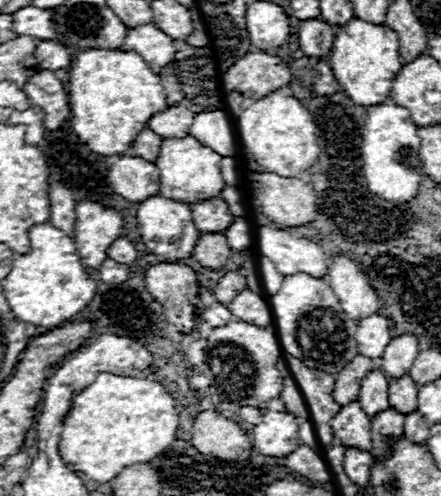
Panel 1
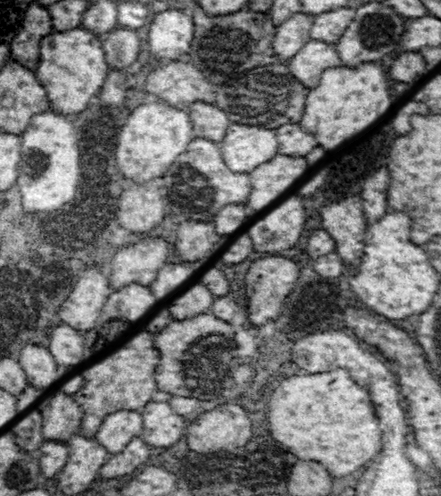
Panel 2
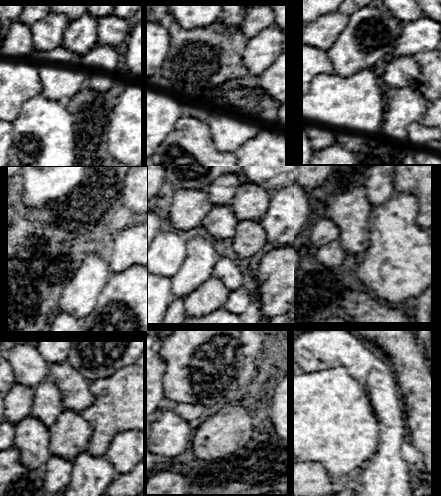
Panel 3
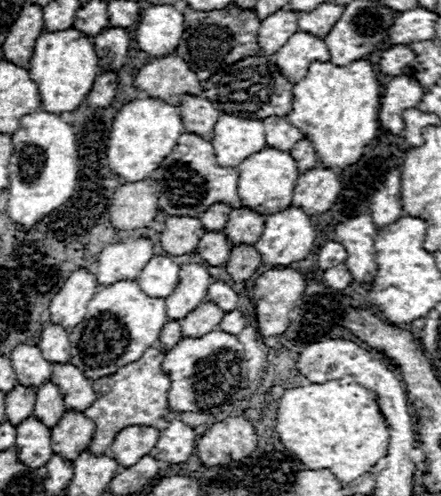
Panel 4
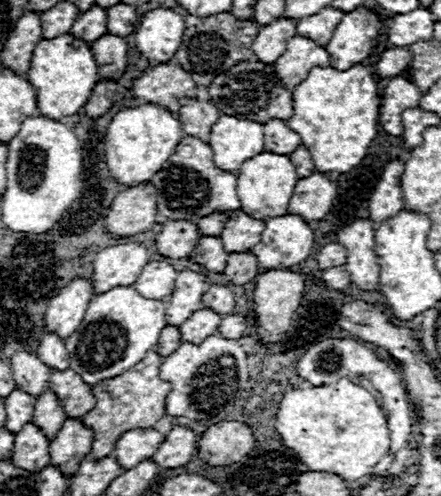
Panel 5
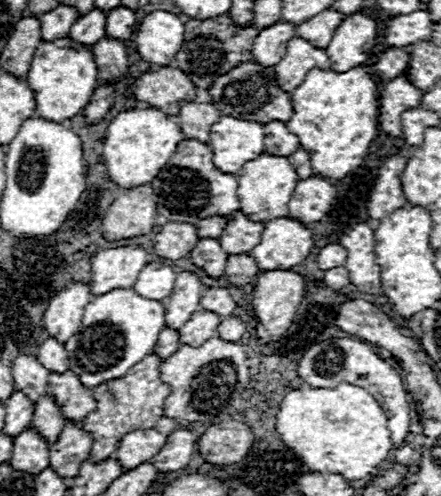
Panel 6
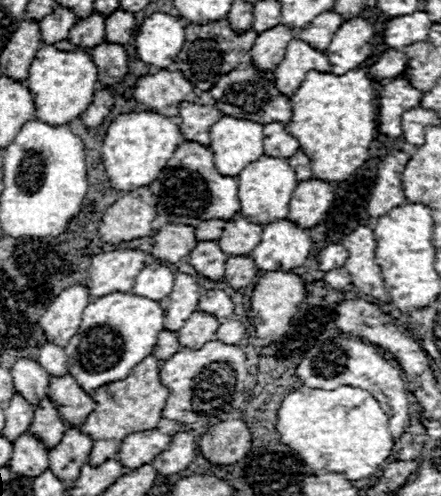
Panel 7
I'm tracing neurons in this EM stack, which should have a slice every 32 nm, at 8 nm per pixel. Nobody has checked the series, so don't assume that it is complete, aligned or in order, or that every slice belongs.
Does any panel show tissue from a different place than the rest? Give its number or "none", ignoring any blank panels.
none

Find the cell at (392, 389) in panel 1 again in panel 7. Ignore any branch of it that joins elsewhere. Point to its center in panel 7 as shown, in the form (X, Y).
(19, 416)

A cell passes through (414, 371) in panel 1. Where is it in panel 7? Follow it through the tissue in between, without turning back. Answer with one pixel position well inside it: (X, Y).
(0, 381)

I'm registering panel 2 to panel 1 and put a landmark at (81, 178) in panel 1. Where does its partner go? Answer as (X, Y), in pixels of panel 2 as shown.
(355, 167)

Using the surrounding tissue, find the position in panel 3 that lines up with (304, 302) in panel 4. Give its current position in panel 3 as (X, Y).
(297, 281)

